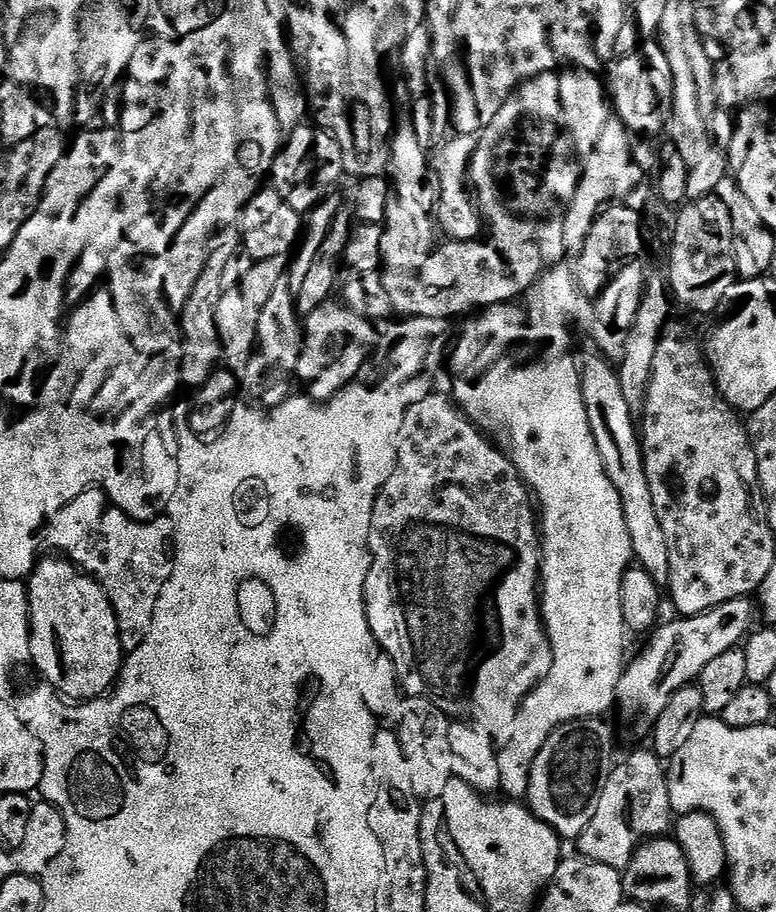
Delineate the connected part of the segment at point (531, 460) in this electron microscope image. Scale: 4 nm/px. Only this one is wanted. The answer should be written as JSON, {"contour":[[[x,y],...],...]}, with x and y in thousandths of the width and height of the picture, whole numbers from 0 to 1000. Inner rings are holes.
{"contour":[[[716,287],[707,294],[711,295],[707,298],[705,295],[692,306],[691,310],[675,321],[673,326],[675,338],[669,338],[669,332],[656,331],[652,333],[639,333],[635,338],[622,339],[617,344],[610,345],[604,350],[610,351],[599,357],[598,365],[589,373],[586,370],[585,376],[580,382],[580,395],[582,390],[580,411],[593,412],[593,438],[588,440],[588,443],[590,444],[593,440],[598,439],[597,443],[591,446],[595,447],[603,443],[603,446],[597,450],[599,453],[604,447],[617,447],[624,456],[628,456],[631,452],[649,452],[649,456],[655,456],[655,465],[660,465],[660,471],[655,475],[661,491],[661,496],[657,496],[657,503],[664,509],[666,518],[670,519],[670,525],[680,532],[682,536],[688,541],[689,547],[693,549],[693,570],[698,582],[698,613],[696,616],[695,644],[696,673],[701,678],[701,690],[706,693],[706,703],[711,709],[711,729],[709,730],[709,739],[704,739],[700,748],[670,772],[665,791],[660,793],[657,799],[660,808],[651,814],[649,821],[646,819],[639,827],[642,845],[647,848],[644,868],[648,872],[655,872],[651,873],[655,875],[679,874],[683,844],[688,840],[688,831],[693,831],[693,822],[698,822],[704,809],[709,809],[709,805],[715,798],[723,798],[726,794],[735,794],[740,789],[777,786],[780,784],[777,781],[784,781],[787,776],[791,776],[794,772],[794,753],[799,747],[799,740],[803,739],[807,731],[807,723],[804,724],[804,695],[807,696],[807,688],[802,673],[802,638],[805,627],[812,623],[817,614],[812,581],[807,579],[807,564],[802,559],[802,546],[796,542],[796,537],[791,535],[791,529],[786,529],[786,524],[781,520],[776,502],[771,498],[771,489],[765,485],[765,476],[760,471],[760,458],[758,457],[758,451],[750,436],[747,411],[742,405],[741,389],[738,389],[737,368],[732,365],[732,359],[736,355],[749,355],[753,360],[760,359],[762,355],[767,356],[769,354],[768,342],[764,340],[755,321],[747,317],[747,311],[742,307],[742,300],[736,288]],[[660,373],[702,373],[706,376],[706,383],[692,395],[686,395],[682,399],[669,399],[660,391]]]}

